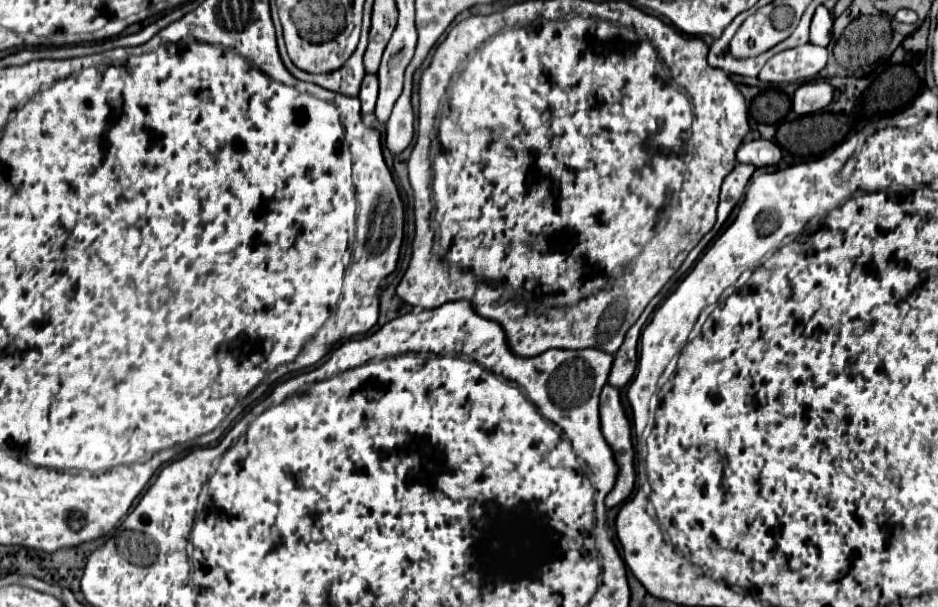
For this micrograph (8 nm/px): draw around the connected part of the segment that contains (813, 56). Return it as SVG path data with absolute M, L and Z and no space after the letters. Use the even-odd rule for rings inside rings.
M805 43L773 55L759 71L761 81L793 83L813 79L827 63L827 49Z

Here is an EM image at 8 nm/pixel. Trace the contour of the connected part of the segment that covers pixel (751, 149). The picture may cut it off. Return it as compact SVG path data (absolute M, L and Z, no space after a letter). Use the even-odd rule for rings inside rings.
M749 141L739 147L737 151L737 161L739 163L753 163L755 167L767 167L767 165L777 165L781 161L781 149L773 141Z

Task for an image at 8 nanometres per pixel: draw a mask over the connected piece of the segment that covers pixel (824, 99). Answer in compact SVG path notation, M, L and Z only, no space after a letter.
M827 81L803 83L793 95L793 111L797 115L820 111L831 103L834 93L835 89Z

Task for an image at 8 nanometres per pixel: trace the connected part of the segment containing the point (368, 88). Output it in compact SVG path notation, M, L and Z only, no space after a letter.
M367 75L363 79L359 101L361 101L361 115L373 113L375 101L377 101L377 75Z

